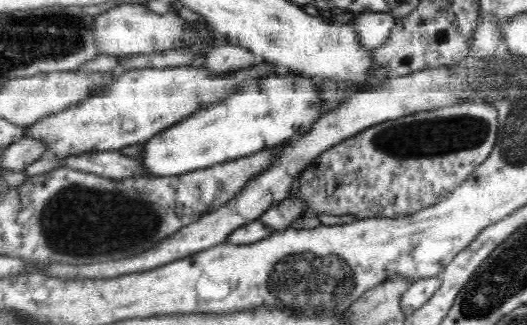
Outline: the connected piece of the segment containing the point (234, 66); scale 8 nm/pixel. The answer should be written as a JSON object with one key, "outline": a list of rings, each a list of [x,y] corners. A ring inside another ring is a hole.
{"outline":[[[219,45],[205,60],[205,69],[215,74],[231,74],[237,70],[249,69],[258,63],[258,59],[246,49],[236,45]]]}

